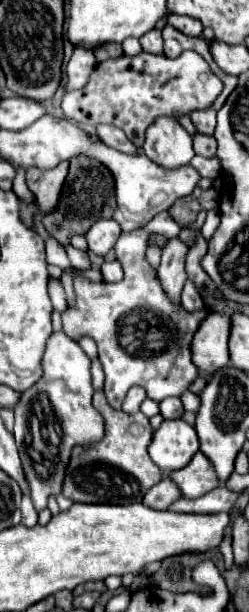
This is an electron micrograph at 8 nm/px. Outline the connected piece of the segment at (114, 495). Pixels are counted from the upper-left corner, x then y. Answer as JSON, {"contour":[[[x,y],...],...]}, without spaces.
{"contour":[[[104,392],[94,394],[94,408],[102,414],[106,430],[104,438],[90,446],[76,446],[66,466],[62,494],[74,502],[86,504],[134,504],[142,502],[148,488],[162,480],[160,468],[148,456],[148,444],[152,440],[152,426],[148,418],[138,414],[126,414],[112,410],[104,398]]]}

